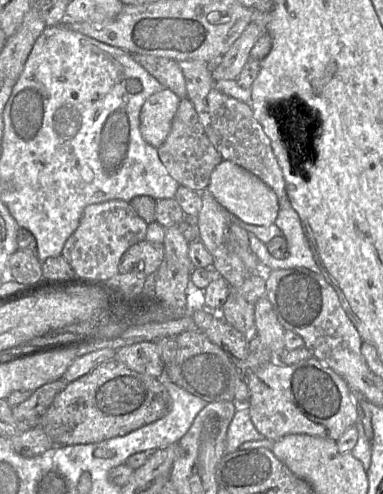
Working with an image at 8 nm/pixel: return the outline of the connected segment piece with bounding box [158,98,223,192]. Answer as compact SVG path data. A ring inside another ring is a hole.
M188 98L180 99L169 134L158 148L158 156L170 176L179 185L196 192L203 192L207 189L211 173L223 160L220 153L207 137L199 121L198 114Z

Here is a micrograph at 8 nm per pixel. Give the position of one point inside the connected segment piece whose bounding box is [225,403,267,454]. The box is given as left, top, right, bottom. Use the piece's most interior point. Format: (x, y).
(241, 429)

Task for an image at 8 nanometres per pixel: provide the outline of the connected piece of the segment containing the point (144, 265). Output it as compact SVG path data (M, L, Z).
M143 240L132 245L126 251L120 261L118 273L132 272L147 278L158 271L164 260L164 243L163 245L154 245Z

